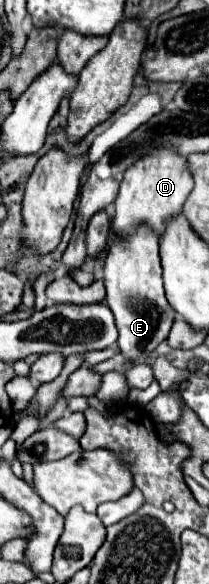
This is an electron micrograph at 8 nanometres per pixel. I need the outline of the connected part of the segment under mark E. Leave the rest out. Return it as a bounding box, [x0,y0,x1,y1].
[103,226,175,362]

